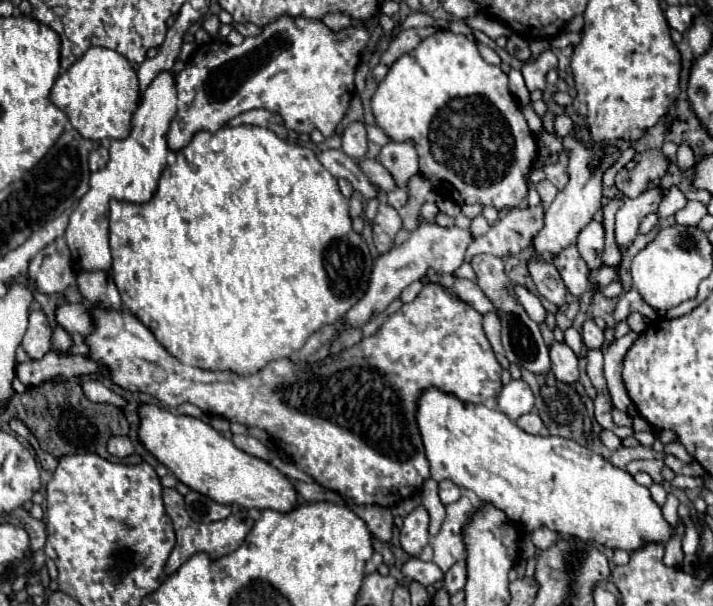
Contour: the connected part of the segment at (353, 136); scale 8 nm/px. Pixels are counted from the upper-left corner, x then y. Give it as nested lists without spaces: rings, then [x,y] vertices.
[[[353,122],[343,132],[343,152],[353,160],[359,160],[359,158],[363,158],[367,154],[367,134],[365,134],[363,124]]]

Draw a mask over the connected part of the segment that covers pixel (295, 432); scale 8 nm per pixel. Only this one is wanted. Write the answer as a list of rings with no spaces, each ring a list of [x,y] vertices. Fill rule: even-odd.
[[[427,284],[413,302],[403,304],[391,314],[375,336],[363,338],[359,344],[341,352],[341,356],[337,356],[339,360],[325,358],[323,364],[301,366],[291,364],[291,360],[285,358],[269,362],[263,370],[251,376],[209,372],[183,364],[167,352],[131,312],[111,312],[91,306],[91,314],[95,318],[95,330],[85,338],[91,350],[89,356],[109,368],[115,384],[133,392],[147,392],[169,410],[175,410],[183,402],[191,402],[205,414],[217,414],[229,422],[245,426],[259,426],[273,440],[277,438],[281,450],[293,458],[299,470],[313,476],[321,486],[349,496],[355,504],[379,504],[391,508],[399,500],[421,490],[423,482],[431,478],[429,462],[415,424],[421,390],[437,386],[465,402],[479,404],[497,396],[503,386],[503,370],[495,362],[491,344],[481,328],[483,316],[469,304],[453,300],[437,284]]]

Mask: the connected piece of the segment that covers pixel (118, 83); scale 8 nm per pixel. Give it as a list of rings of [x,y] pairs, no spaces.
[[[93,46],[51,88],[51,102],[63,110],[71,126],[89,140],[125,138],[131,128],[131,116],[137,110],[139,82],[129,60],[115,50]]]

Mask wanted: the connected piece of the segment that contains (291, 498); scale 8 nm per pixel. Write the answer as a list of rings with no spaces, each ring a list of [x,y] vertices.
[[[141,404],[139,418],[141,422],[137,434],[141,444],[191,490],[201,492],[219,504],[239,504],[247,510],[271,508],[277,512],[289,512],[295,506],[295,488],[289,478],[285,478],[269,462],[235,448],[231,440],[221,436],[207,422],[193,416],[173,414],[155,404]]]

